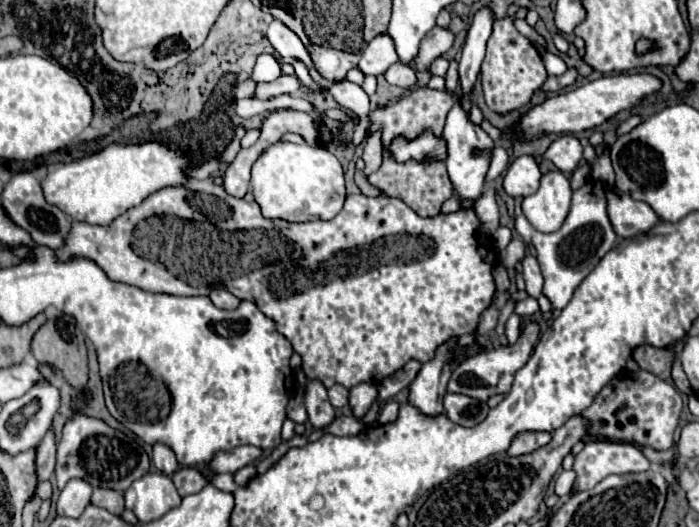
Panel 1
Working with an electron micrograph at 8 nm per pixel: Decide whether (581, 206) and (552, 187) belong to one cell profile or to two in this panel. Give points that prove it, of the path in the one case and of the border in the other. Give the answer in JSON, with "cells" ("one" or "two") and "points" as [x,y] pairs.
{"cells":"two","points":[[523,215],[529,220],[531,226],[539,230],[539,232],[556,232],[561,228],[569,213],[572,191]]}

